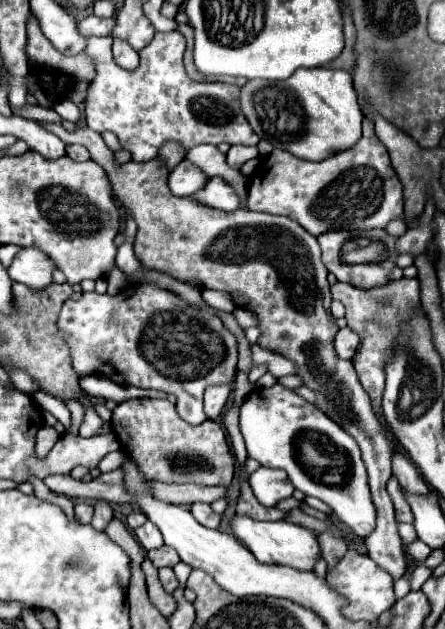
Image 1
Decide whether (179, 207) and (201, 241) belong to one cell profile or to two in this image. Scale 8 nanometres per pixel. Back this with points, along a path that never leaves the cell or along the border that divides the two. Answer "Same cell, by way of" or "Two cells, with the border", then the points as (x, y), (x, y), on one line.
Same cell, by way of (196, 224)

